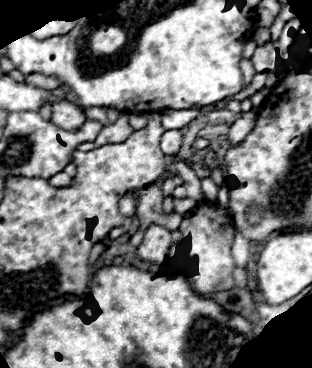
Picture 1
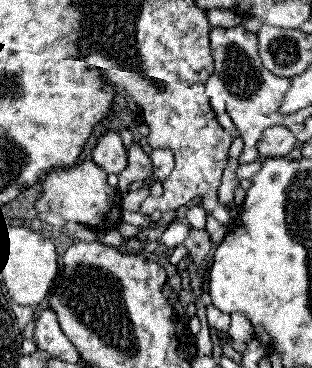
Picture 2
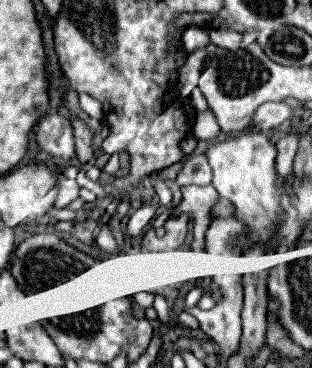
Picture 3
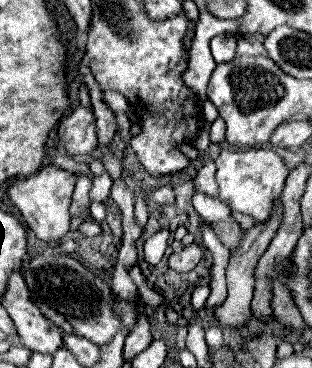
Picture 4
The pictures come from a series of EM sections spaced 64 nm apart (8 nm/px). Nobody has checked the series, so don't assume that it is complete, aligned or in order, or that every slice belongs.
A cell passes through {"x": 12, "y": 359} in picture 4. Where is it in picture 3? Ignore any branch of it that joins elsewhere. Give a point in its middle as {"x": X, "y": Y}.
{"x": 16, "y": 367}

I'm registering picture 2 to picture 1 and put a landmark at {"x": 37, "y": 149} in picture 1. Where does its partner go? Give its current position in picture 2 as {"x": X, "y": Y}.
{"x": 233, "y": 92}

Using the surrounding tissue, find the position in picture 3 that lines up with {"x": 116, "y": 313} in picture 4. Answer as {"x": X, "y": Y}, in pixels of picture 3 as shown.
{"x": 108, "y": 325}

